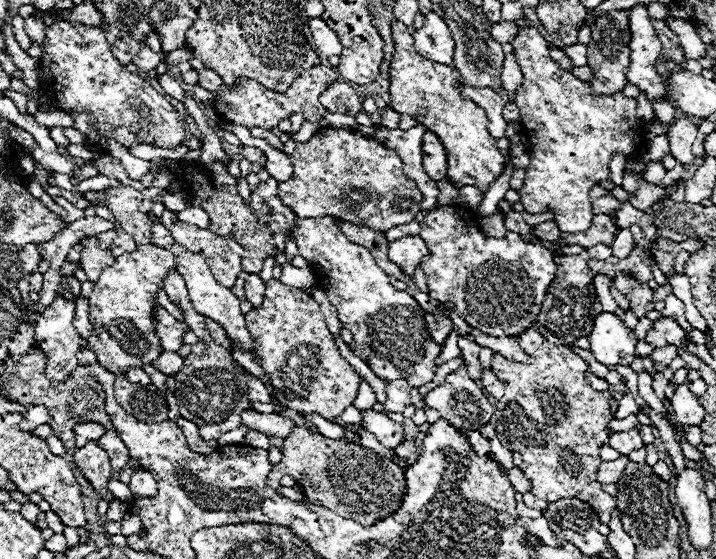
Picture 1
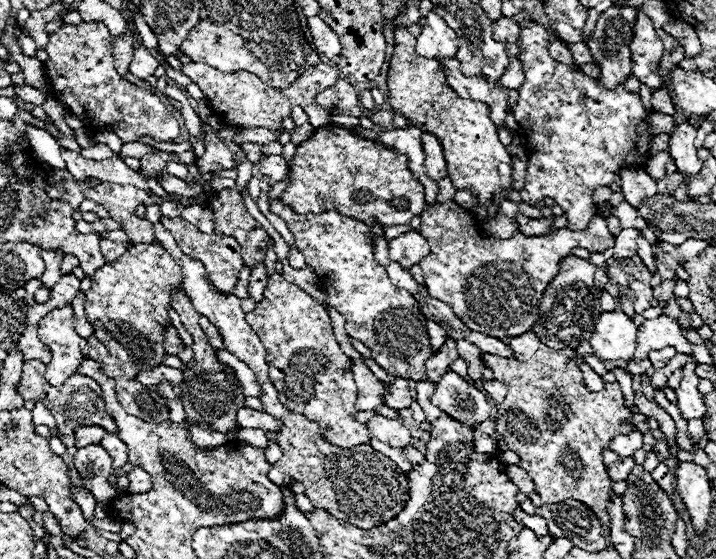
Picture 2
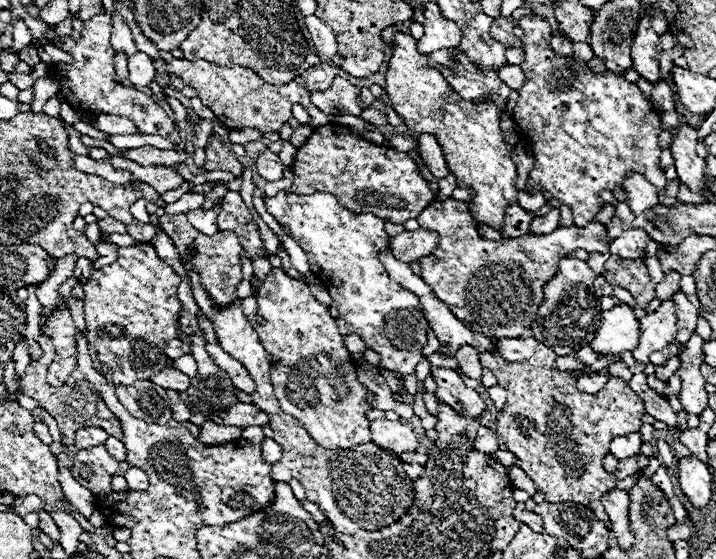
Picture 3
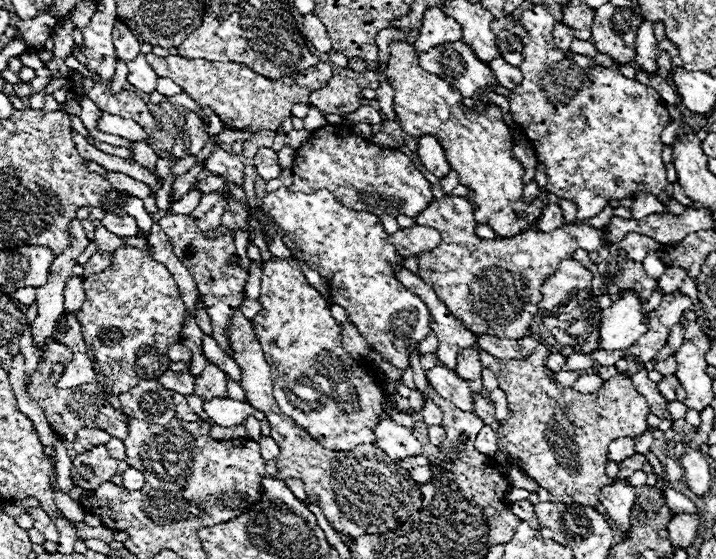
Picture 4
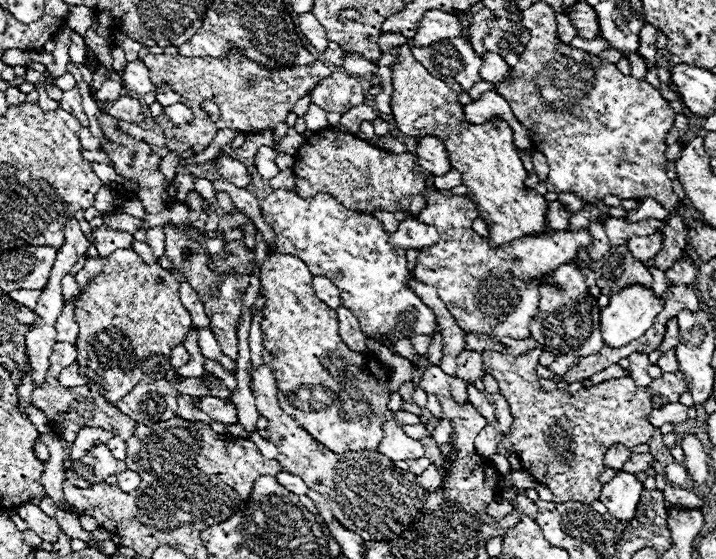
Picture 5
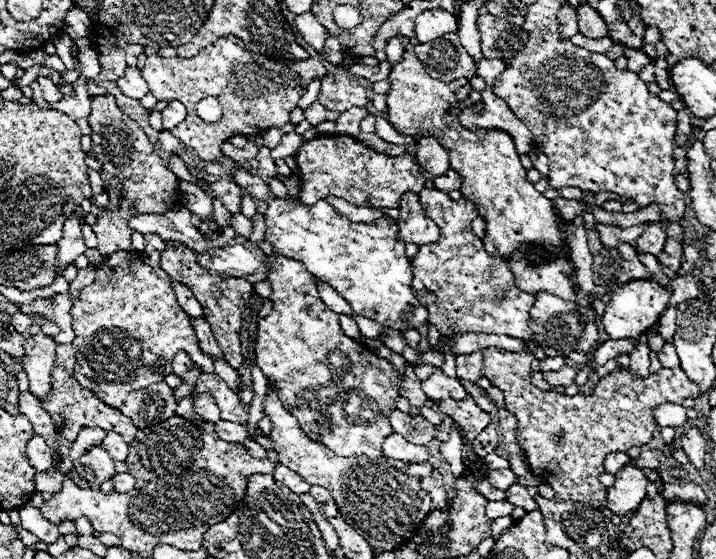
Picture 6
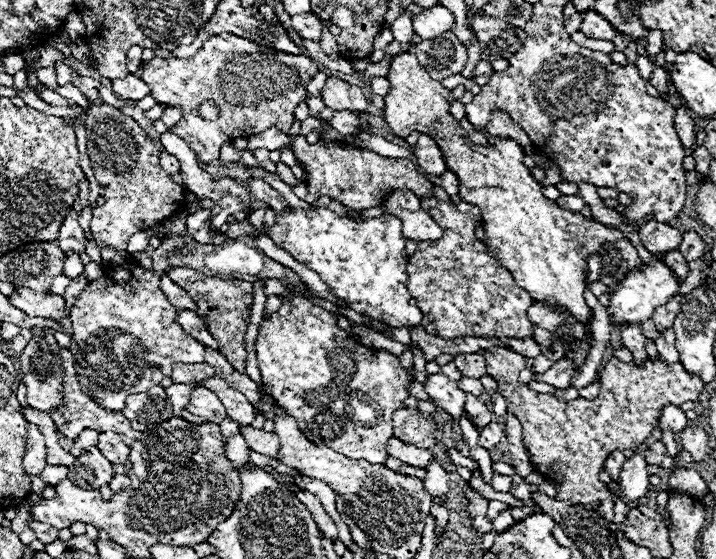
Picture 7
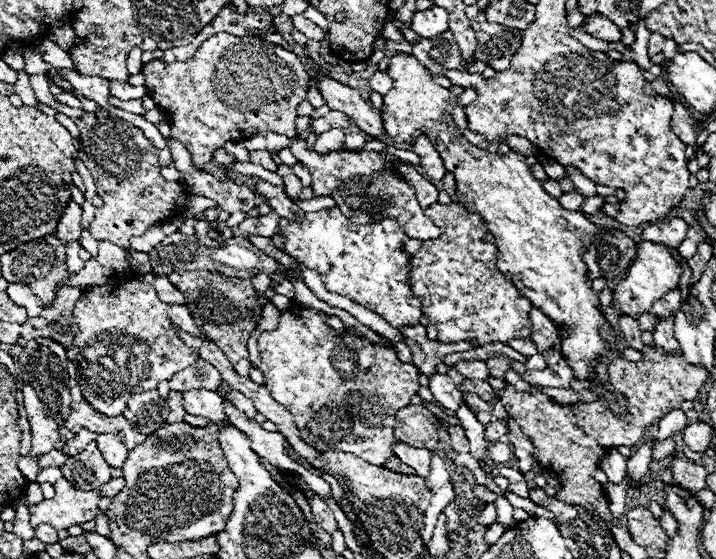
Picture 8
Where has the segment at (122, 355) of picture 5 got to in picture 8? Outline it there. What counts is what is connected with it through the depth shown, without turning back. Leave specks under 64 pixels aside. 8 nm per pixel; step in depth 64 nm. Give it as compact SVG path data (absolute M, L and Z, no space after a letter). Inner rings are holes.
M152 272L116 274L104 286L90 286L90 290L86 288L74 306L72 316L74 324L78 326L78 334L74 338L74 346L68 348L68 358L76 362L78 384L82 384L82 394L104 416L120 416L126 408L126 400L134 392L154 390L158 382L170 380L178 370L200 360L198 350L186 346L180 340L178 332L174 332L172 320L168 316L168 304L158 298L154 280L156 276Z

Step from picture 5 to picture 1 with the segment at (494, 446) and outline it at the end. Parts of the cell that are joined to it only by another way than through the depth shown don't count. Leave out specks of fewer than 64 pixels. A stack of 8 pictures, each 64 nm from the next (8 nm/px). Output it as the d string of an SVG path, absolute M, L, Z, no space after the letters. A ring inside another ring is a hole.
M476 430L476 432L466 432L466 438L468 438L468 442L470 442L470 446L472 446L474 452L478 452L478 454L488 454L490 444L488 444L486 438L480 436L478 430Z

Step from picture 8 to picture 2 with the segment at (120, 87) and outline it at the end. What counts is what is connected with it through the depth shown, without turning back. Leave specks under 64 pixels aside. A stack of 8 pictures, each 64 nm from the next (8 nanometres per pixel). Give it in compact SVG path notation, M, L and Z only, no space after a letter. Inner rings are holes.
M136 48L134 52L134 58L130 62L130 72L140 78L140 80L146 80L148 76L154 74L154 70L158 68L158 60L146 50L146 48Z

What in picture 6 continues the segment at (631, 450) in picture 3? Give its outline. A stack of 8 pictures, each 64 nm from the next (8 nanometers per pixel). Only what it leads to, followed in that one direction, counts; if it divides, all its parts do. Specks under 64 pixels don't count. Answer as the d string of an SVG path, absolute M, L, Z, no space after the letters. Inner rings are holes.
M612 452L612 454L606 456L606 460L604 460L604 470L614 476L614 474L620 472L628 462L630 462L630 456L628 456L626 452Z

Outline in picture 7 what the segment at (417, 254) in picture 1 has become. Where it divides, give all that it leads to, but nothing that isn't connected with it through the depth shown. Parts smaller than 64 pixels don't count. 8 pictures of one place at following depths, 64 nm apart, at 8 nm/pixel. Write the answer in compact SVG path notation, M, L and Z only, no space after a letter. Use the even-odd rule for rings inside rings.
M396 190L382 204L386 214L398 216L402 220L402 234L408 240L426 242L442 238L442 228L424 212L420 198L412 190Z

